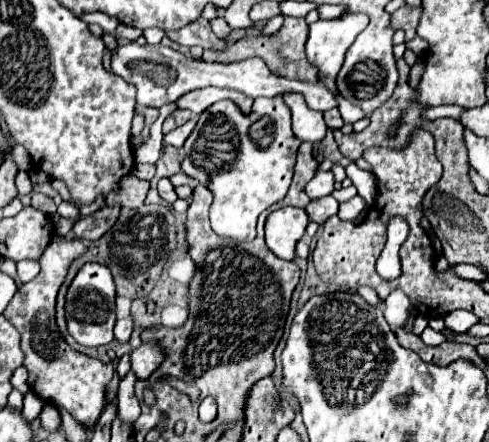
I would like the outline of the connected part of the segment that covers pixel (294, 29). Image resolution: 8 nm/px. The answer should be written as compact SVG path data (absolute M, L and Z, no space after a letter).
M286 17L282 29L274 37L266 37L266 35L262 35L262 37L244 37L238 43L234 43L228 51L210 51L210 49L204 51L202 59L204 61L222 61L222 63L228 63L228 61L240 61L240 59L258 55L278 75L284 75L284 77L290 77L290 79L298 79L298 81L314 81L318 69L316 69L316 65L312 65L306 59L306 53L304 53L306 39L308 39L308 23L304 19Z

